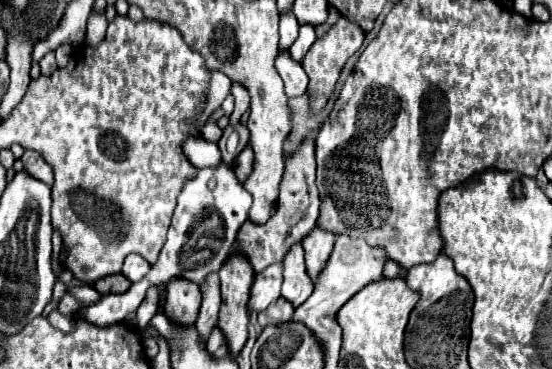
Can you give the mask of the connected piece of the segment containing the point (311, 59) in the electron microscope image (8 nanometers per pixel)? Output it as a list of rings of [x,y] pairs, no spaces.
[[[338,19],[338,27],[332,27],[328,31],[326,37],[322,37],[320,41],[316,41],[312,45],[312,49],[308,51],[308,55],[304,57],[302,61],[302,67],[306,71],[306,75],[310,77],[310,85],[308,85],[308,97],[310,97],[310,107],[314,113],[322,111],[328,103],[328,97],[340,77],[340,71],[344,67],[344,63],[348,61],[350,55],[354,55],[360,47],[362,47],[362,41],[364,41],[364,35],[362,31],[358,29],[356,23],[348,23],[348,19]]]

